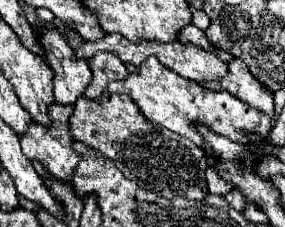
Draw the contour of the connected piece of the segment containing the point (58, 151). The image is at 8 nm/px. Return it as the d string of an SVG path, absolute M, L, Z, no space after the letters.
M52 104L52 106L50 106L52 126L50 126L50 128L42 128L40 124L32 122L30 128L28 128L28 132L26 132L26 136L20 138L24 156L30 158L30 160L42 162L42 166L48 170L48 174L52 174L54 178L58 178L58 180L62 180L62 182L70 182L70 180L72 180L74 168L76 168L78 162L80 162L80 154L74 152L74 148L72 148L74 138L70 136L70 124L68 124L68 118L72 116L72 112L74 112L74 106L62 108L60 104Z

